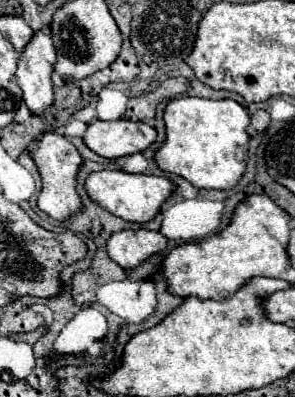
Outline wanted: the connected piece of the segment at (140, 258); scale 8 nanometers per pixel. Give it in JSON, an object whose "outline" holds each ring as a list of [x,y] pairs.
{"outline":[[[123,230],[109,238],[107,254],[125,270],[131,270],[145,262],[151,254],[167,248],[167,238],[153,230]]]}

